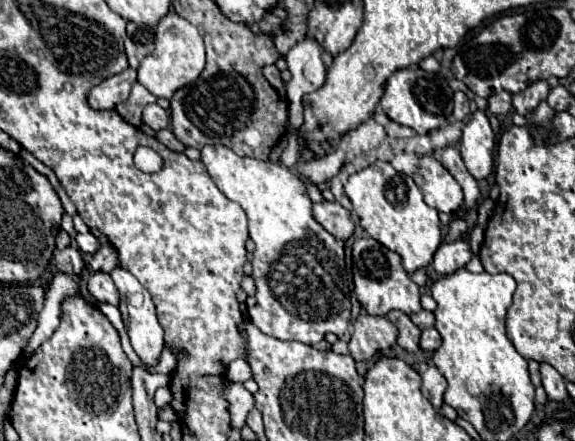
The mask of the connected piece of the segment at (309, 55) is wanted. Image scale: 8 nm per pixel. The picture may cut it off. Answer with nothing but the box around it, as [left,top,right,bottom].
[285,40,325,134]

